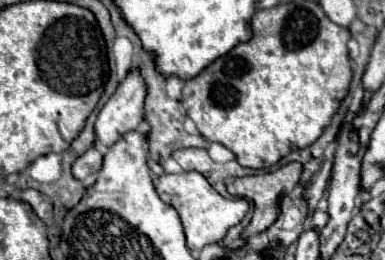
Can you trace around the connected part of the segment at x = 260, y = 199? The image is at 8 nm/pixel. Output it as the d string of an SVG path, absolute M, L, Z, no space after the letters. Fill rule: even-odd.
M288 163L274 173L246 175L228 181L226 187L234 197L252 199L256 207L250 227L242 233L244 239L268 229L276 221L280 213L280 199L284 193L290 193L296 187L296 183L300 181L300 173L302 163Z

